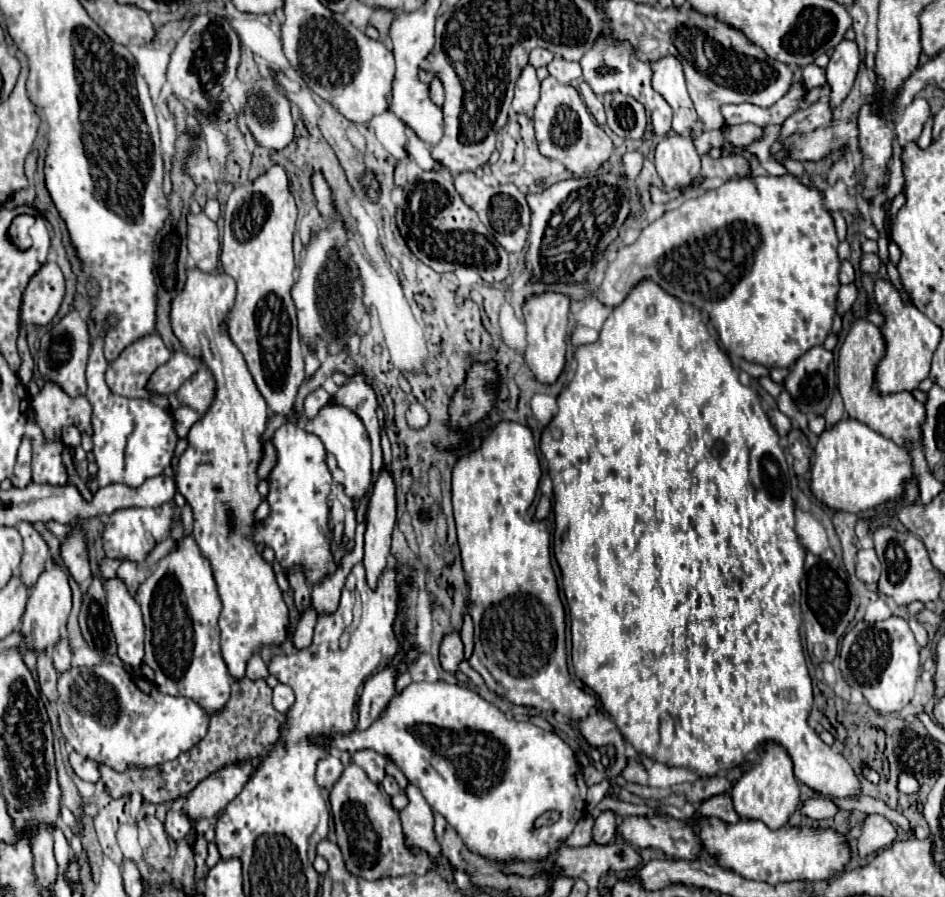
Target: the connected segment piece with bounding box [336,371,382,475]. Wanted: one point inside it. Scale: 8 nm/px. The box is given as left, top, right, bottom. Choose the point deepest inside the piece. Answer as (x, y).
(357, 394)

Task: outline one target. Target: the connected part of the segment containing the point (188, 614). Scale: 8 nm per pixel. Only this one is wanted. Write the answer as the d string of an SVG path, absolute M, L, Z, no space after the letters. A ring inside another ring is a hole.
M192 535L176 541L176 547L156 563L138 587L136 599L146 625L144 663L156 673L156 687L168 695L194 699L208 713L216 713L230 697L230 673L220 655L218 617L222 603L208 567Z

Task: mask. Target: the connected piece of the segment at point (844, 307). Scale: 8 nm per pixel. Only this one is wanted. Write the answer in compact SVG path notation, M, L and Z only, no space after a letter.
M854 283L841 285L838 291L838 307L836 307L836 311L840 315L844 315L852 307L854 301L856 301L856 285Z

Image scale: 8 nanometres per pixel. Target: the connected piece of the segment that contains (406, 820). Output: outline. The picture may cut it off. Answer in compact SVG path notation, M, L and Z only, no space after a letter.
M408 785L406 795L410 803L404 811L400 811L400 821L404 827L404 835L408 839L408 845L426 849L438 867L446 867L446 861L440 853L440 845L434 839L434 829L432 829L434 819L432 819L430 805L422 797L420 789L414 785Z

